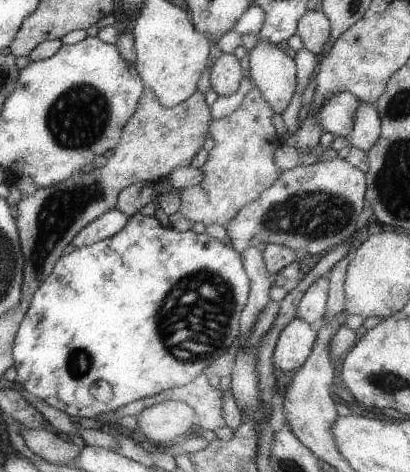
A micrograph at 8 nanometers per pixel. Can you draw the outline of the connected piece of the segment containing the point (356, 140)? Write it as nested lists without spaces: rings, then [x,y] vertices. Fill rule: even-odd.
[[[359,100],[359,109],[355,109],[354,128],[347,139],[349,146],[365,152],[379,135],[379,119],[374,105]]]

